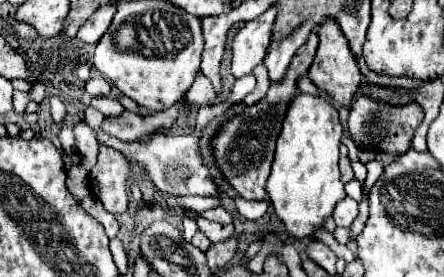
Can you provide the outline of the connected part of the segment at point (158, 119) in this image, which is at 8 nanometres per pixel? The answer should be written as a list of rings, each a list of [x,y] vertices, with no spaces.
[[[183,99],[177,101],[171,109],[165,109],[161,113],[155,113],[155,115],[143,117],[143,115],[125,111],[119,117],[105,117],[101,131],[111,135],[111,137],[123,139],[123,141],[137,141],[145,135],[155,135],[159,131],[171,129],[181,113],[181,107],[183,107]]]

